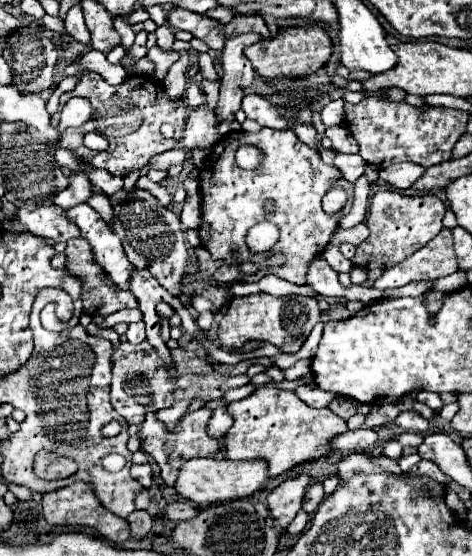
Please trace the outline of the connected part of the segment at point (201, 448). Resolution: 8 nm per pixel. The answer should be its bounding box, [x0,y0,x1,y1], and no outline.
[140,407,220,485]

